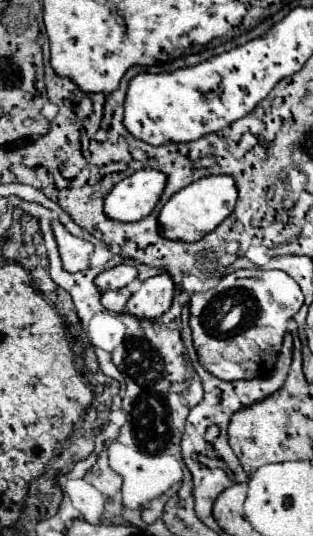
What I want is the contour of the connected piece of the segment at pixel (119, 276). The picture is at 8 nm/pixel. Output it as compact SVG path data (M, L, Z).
M117 265L113 269L101 271L95 277L95 285L103 293L103 291L109 291L109 289L121 289L121 287L129 285L135 277L137 277L135 267L131 267L131 265Z

